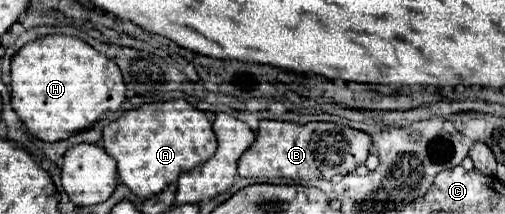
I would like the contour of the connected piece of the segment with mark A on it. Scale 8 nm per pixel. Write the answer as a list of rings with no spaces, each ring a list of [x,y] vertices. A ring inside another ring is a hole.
[[[186,100],[144,104],[138,110],[128,110],[104,128],[102,138],[104,150],[118,164],[120,180],[142,198],[156,196],[166,186],[174,184],[180,174],[202,166],[216,152],[212,122]]]

